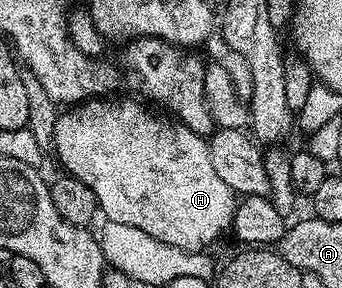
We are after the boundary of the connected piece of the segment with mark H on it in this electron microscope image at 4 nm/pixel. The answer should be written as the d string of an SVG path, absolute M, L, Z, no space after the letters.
M96 97L81 103L68 106L66 110L60 114L57 125L55 126L55 142L54 150L59 150L59 159L64 163L66 174L77 177L81 181L85 181L85 185L89 185L89 189L93 189L93 193L99 202L99 210L106 216L110 222L121 227L136 227L145 233L149 233L149 237L157 237L157 241L166 243L169 247L180 247L182 251L194 251L196 253L207 249L207 246L218 237L222 231L226 232L231 226L233 217L235 216L235 204L237 196L234 191L229 189L229 185L225 185L225 181L221 181L221 177L213 169L213 157L209 157L209 149L207 148L208 140L202 135L193 133L193 129L189 129L183 123L176 121L171 117L164 117L162 114L154 115L150 111L150 106L142 107L139 103L134 103L131 99L111 99L115 97Z

